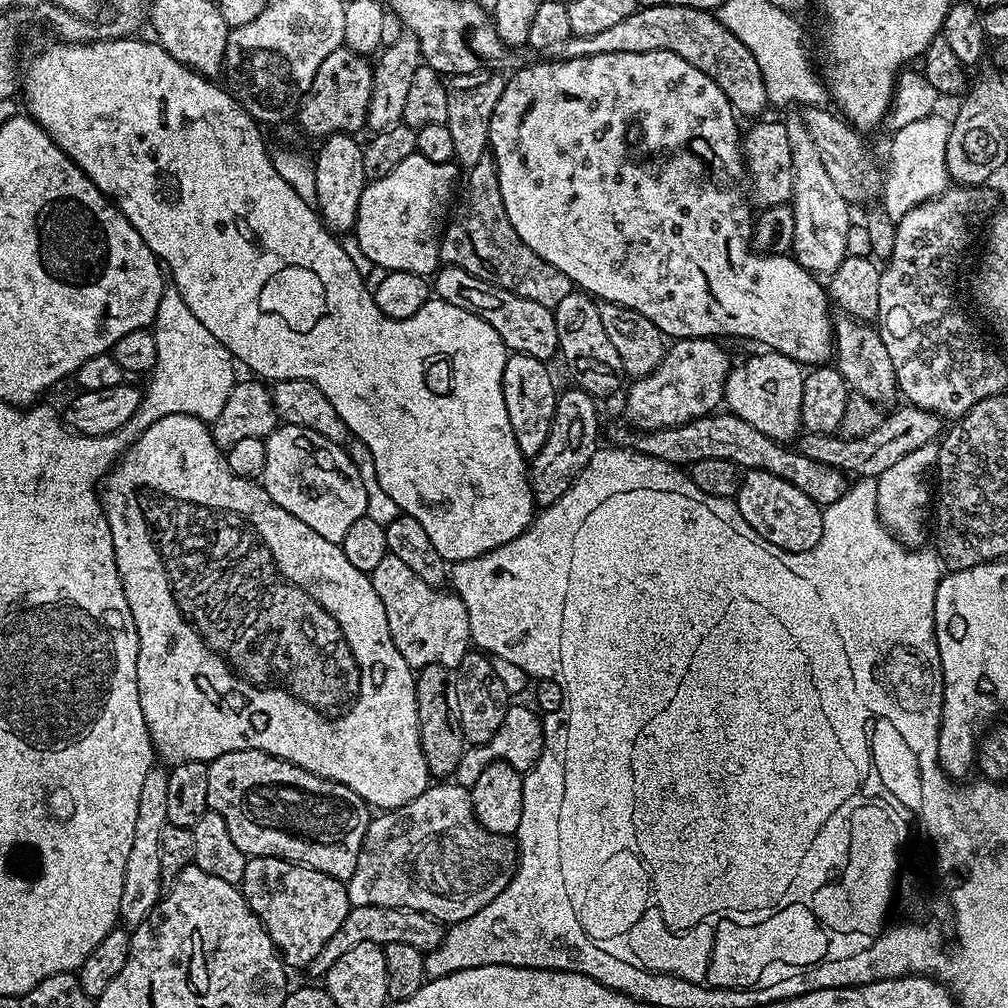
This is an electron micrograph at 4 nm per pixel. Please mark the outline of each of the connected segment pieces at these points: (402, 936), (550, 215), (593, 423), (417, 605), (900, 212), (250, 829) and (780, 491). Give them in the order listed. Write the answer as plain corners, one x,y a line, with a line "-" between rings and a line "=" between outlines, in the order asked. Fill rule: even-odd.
349,907
342,926
334,930
330,942
326,942
326,946
322,946
322,950
318,950
316,957
306,965
306,972
317,978
327,976
330,966
334,966
334,962
338,962
338,958
342,958
342,954
346,954
346,950
350,950
350,946
358,942
374,942
381,946
390,942
402,942
405,946
414,946
420,952
427,954
440,947
444,933
445,929
431,916
426,916
422,912
411,912
408,908
=
650,50
646,54
598,54
590,58
574,58
573,60
563,58
548,58
545,60
548,60
545,64
532,64
529,68
521,66
507,77
504,89
502,90
502,98
498,98
498,106
494,106
494,114
490,118
490,130
488,131
490,155
496,161
498,186
502,190
502,206
506,206
506,218
510,218
510,226
514,226
518,238
522,238
522,242
526,242
526,246
530,246
530,250
534,250
534,254
538,254
538,258
542,258
546,262
550,262
550,266
562,270
562,274
566,274
566,278
570,278
573,285
579,291
587,292
589,296
595,298
597,301
614,302
618,306
626,306
630,310
642,314
642,318
650,318
650,322
654,322
654,326
658,326
658,330
664,333
665,337
675,338
676,340
689,340
695,336
705,338
741,336
744,340
757,340
760,346
763,346
765,349
788,356
801,366
827,365
834,356
834,345
832,342
832,325
834,320
833,317
828,317
830,301
825,285
815,275
804,269
791,255
774,256
752,251
752,221
754,219
754,211
752,212
753,205
746,195
746,169
744,167
744,154
742,151
742,132
741,129
736,129
736,120
738,121
737,113
732,111
726,94
722,94
722,90
718,90
715,82
710,78
706,78
706,74
702,74
702,70
697,70
695,66
690,66
690,62
686,62
686,58
678,58
678,54
670,54
666,50
=
575,386
561,391
556,397
556,409
550,426
550,434
546,434
546,442
542,442
542,450
530,460
530,479
532,481
532,499
541,509
549,508
582,474
582,470
598,451
596,439
600,436
600,416
596,413
597,401
588,392
=
391,554
374,566
370,579
374,594
382,598
382,607
386,609
386,622
390,626
394,646
413,670
435,664
451,670
462,662
470,650
472,635
470,618
460,596
422,582
422,578
402,562
402,558
394,558
=
935,112
911,122
891,135
893,138
888,152
888,166
885,166
882,176
880,202
893,221
900,220
914,206
937,196
949,185
945,154
951,121
940,114
=
238,750
222,754
208,764
206,798
209,809
222,814
234,846
238,846
245,856
277,856
291,860
293,864
305,864
307,868
325,872
345,882
354,874
368,829
370,808
363,798
350,790
350,786
310,774
278,756
258,750
=
757,468
745,471
739,477
738,487
734,497
736,509
740,516
751,526
761,538
775,548
780,548
783,552
808,552
814,546
818,546
818,538
822,538
822,508
815,504
798,486
790,486
790,482
782,482
780,476
775,476
769,472
763,472

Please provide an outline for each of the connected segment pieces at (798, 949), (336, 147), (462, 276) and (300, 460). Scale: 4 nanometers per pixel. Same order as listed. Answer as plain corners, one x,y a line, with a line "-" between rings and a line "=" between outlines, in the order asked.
791,904
785,908
777,908
770,912
729,912
728,915
719,917
716,921
716,933
712,939
712,953
710,954
710,962
708,963
708,978
707,983
714,988
752,988
762,985
766,982
766,978
775,975
776,969
790,969
802,971
804,968
812,967
824,959
826,954
826,946
830,942
829,933
826,931
823,924
820,924
818,918
809,908
808,904
=
337,134
335,136
323,137
320,153
314,156
314,167
316,170
316,189
318,198
315,207
325,228
333,234
340,232
351,233
356,227
356,215
358,214
358,202
366,183
364,171
362,170
362,154
364,149
361,141
356,141
357,137
352,134
=
444,264
435,273
434,292
439,299
450,302
450,306
458,306
458,310
466,310
490,322
490,326
498,330
498,338
502,338
504,345
512,352
530,354
545,362
557,355
558,330
553,309
542,306
539,302
530,302
530,298
507,292
502,286
491,284
489,280
478,278
453,264
=
281,423
264,440
266,446
266,466
262,477
262,487
268,491
270,498
286,510
286,514
294,514
294,518
306,522
314,534
322,534
326,542
341,544
346,530
358,522
369,511
368,488
356,469
356,464
343,451
341,445
322,438
322,434
314,434
314,430
306,430
297,424

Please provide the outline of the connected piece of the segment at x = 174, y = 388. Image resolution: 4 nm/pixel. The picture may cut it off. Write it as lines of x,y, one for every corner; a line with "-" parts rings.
174,286
165,287
150,330
154,334
154,346
158,346
158,358
142,392
168,392
168,400
184,400
184,414
187,416
197,416
205,422
216,420
218,414
222,414
222,406
226,406
226,398
230,398
230,390
238,383
237,365
226,346
222,346
222,342
218,342
218,338
214,338
214,334
210,334
194,314
190,314
190,306
182,302
182,294
178,294

